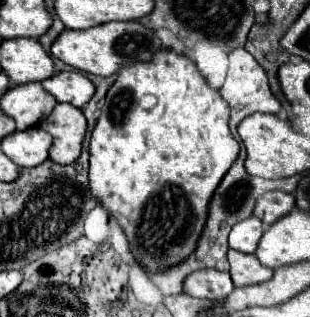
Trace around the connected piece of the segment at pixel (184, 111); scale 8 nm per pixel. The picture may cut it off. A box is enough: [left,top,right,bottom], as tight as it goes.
[90,48,240,272]

